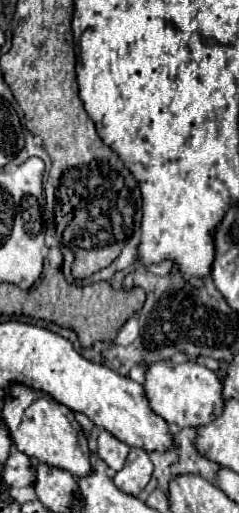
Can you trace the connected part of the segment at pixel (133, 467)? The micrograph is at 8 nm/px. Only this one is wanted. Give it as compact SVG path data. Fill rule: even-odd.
M133 447L125 459L123 469L113 477L113 481L121 491L139 497L143 487L149 483L151 473L153 473L153 463L147 451Z

